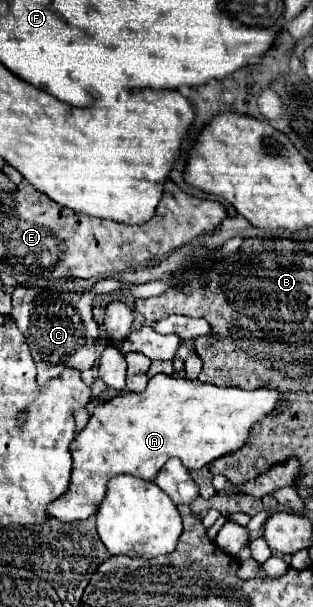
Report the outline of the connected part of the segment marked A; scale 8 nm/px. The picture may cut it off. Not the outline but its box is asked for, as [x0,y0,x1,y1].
[46,375,280,523]

